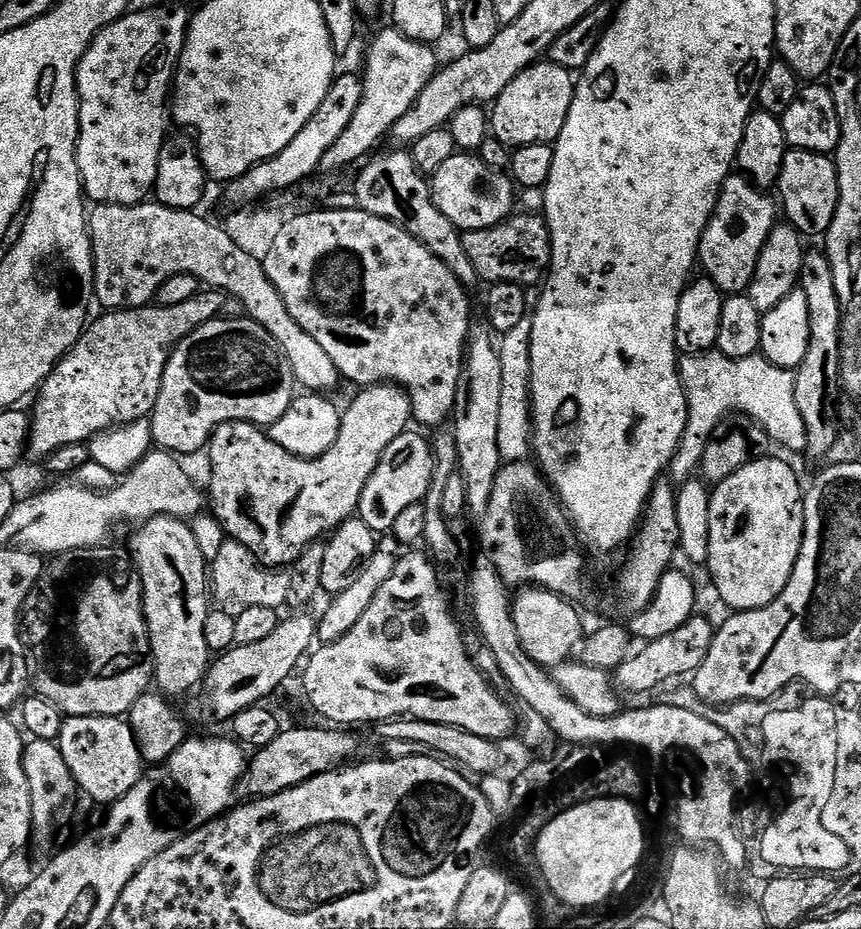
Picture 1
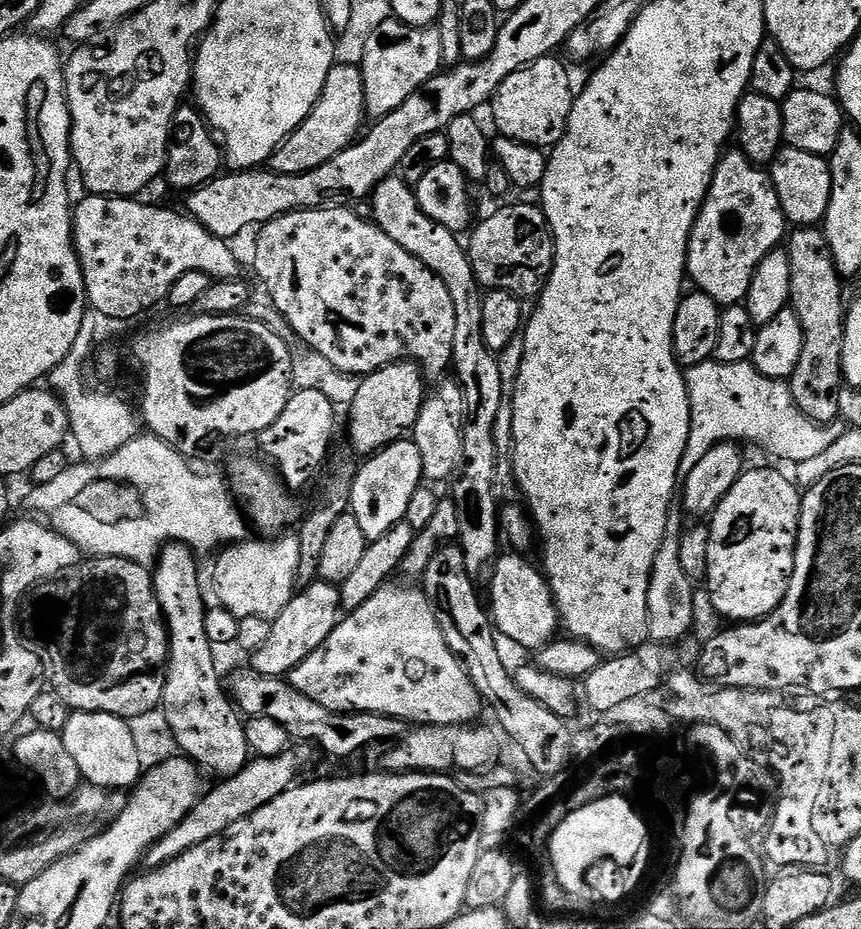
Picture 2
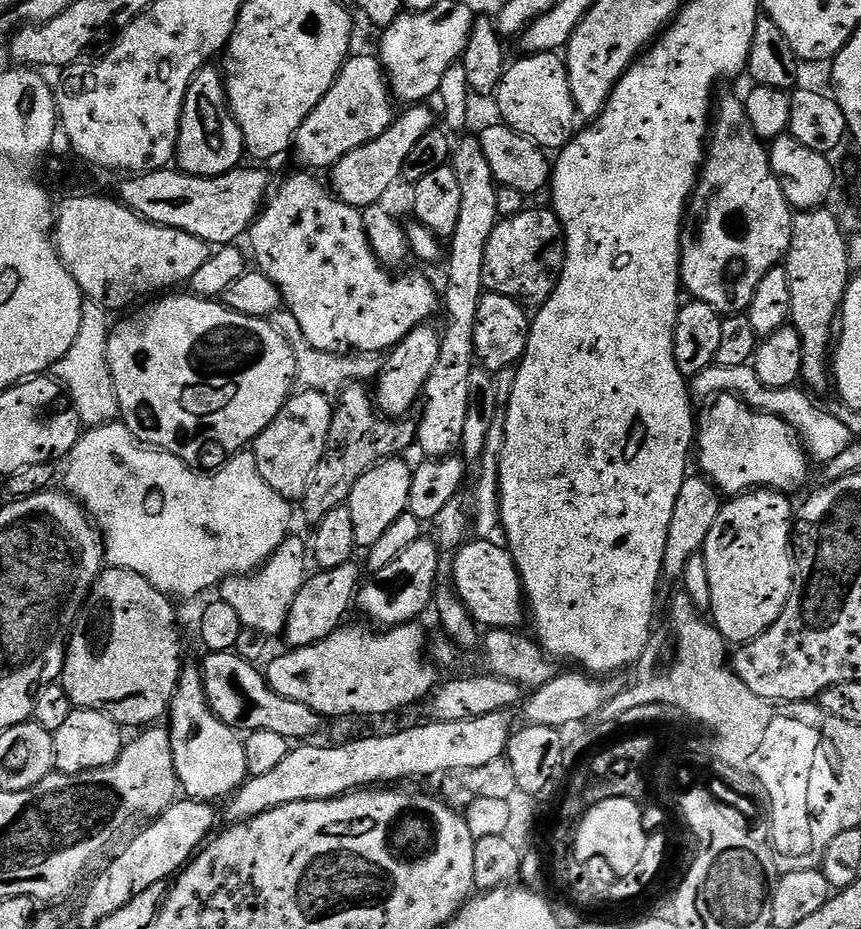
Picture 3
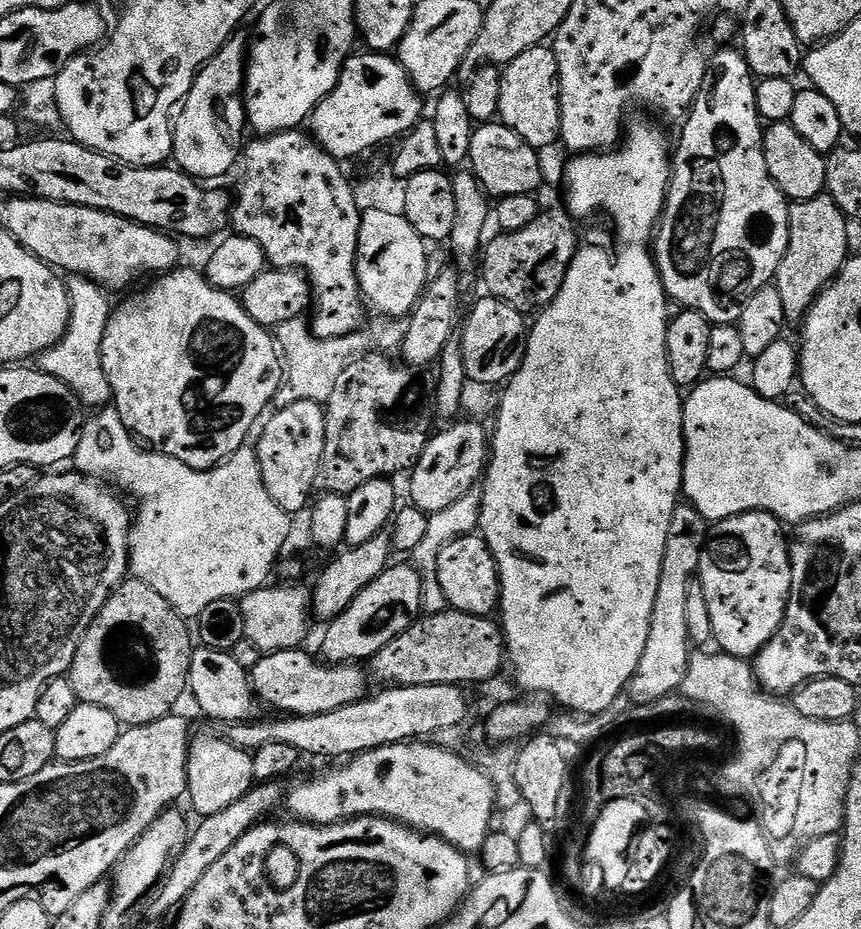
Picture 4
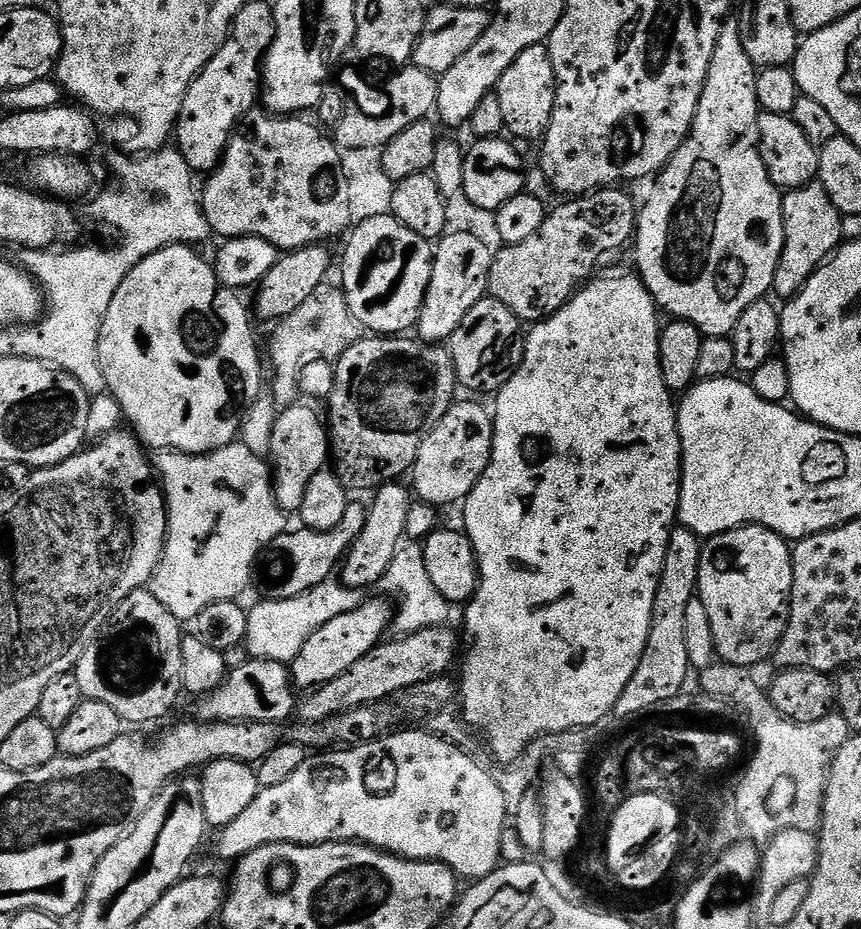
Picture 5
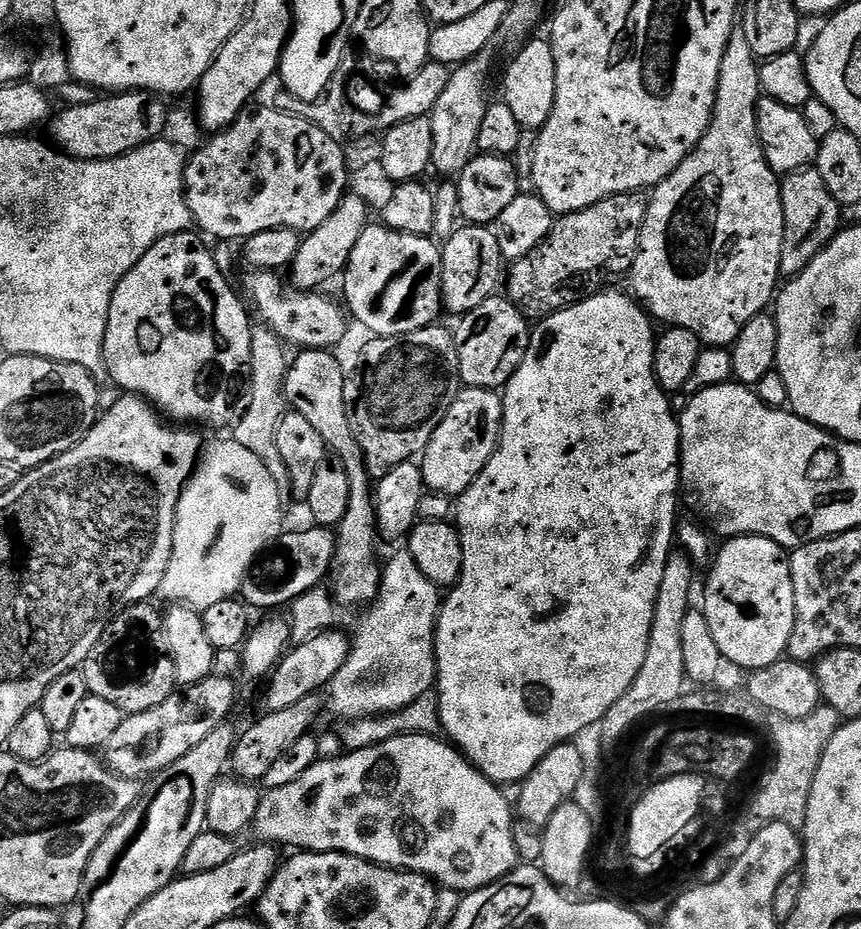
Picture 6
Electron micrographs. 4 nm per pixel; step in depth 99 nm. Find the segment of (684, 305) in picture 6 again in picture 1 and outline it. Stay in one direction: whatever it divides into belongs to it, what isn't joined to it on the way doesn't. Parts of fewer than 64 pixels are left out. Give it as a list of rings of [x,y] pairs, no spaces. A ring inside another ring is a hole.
[[[733,174],[728,177],[727,180],[724,181],[724,185],[722,186],[722,190],[720,191],[720,197],[718,198],[718,202],[716,203],[716,209],[714,210],[714,214],[710,218],[710,222],[706,226],[706,230],[702,234],[702,238],[700,239],[700,250],[698,253],[698,264],[702,269],[704,267],[703,275],[707,277],[709,280],[713,280],[720,287],[721,292],[725,294],[744,294],[747,293],[748,284],[754,278],[754,266],[758,266],[758,254],[762,254],[762,246],[766,246],[766,238],[770,238],[770,234],[772,233],[773,228],[776,227],[778,223],[778,217],[776,217],[776,212],[778,216],[778,208],[774,203],[772,205],[772,200],[767,191],[761,190],[756,187],[755,184],[752,183],[751,180],[748,179],[747,176],[743,174]]]

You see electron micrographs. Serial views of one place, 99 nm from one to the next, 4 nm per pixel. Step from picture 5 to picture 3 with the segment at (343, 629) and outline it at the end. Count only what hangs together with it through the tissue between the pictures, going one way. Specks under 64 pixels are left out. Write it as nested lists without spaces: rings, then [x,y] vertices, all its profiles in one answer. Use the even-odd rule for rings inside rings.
[[[421,538],[406,546],[390,566],[382,566],[382,570],[375,572],[372,581],[369,584],[367,581],[358,592],[358,604],[368,611],[369,618],[373,620],[371,623],[380,624],[376,626],[387,630],[399,624],[411,624],[427,608],[429,611],[438,587],[436,575],[440,572],[440,556],[442,552],[435,539]]]

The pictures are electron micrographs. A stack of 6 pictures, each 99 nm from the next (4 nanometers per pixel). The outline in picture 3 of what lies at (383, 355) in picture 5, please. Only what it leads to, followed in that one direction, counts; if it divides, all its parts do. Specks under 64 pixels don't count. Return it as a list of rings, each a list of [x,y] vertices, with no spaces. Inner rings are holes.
[[[363,384],[344,389],[339,393],[338,403],[332,410],[330,438],[326,438],[322,462],[314,466],[314,474],[310,474],[310,482],[306,482],[302,505],[304,504],[304,516],[309,520],[309,525],[318,525],[326,514],[330,514],[330,510],[345,507],[362,474],[383,460],[399,457],[415,443],[415,419],[389,418],[381,414],[374,403],[373,393]]]

